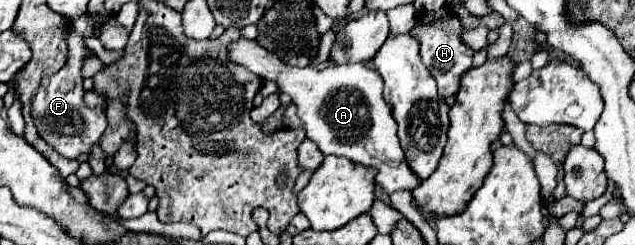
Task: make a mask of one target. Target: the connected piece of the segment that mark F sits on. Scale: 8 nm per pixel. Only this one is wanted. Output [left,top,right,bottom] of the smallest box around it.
[32,29,106,159]

